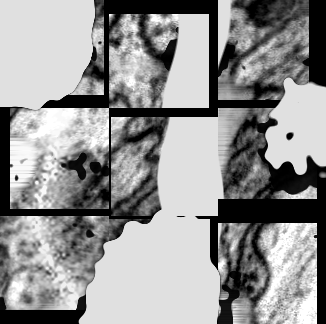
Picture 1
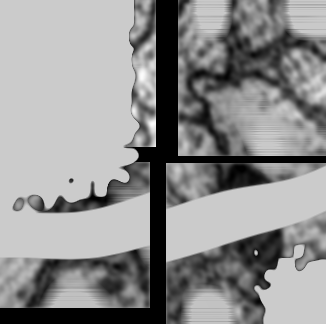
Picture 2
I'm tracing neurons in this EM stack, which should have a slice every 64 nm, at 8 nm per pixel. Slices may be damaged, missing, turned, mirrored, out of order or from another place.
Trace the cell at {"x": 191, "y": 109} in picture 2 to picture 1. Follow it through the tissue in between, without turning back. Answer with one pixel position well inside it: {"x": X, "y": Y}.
{"x": 123, "y": 66}

